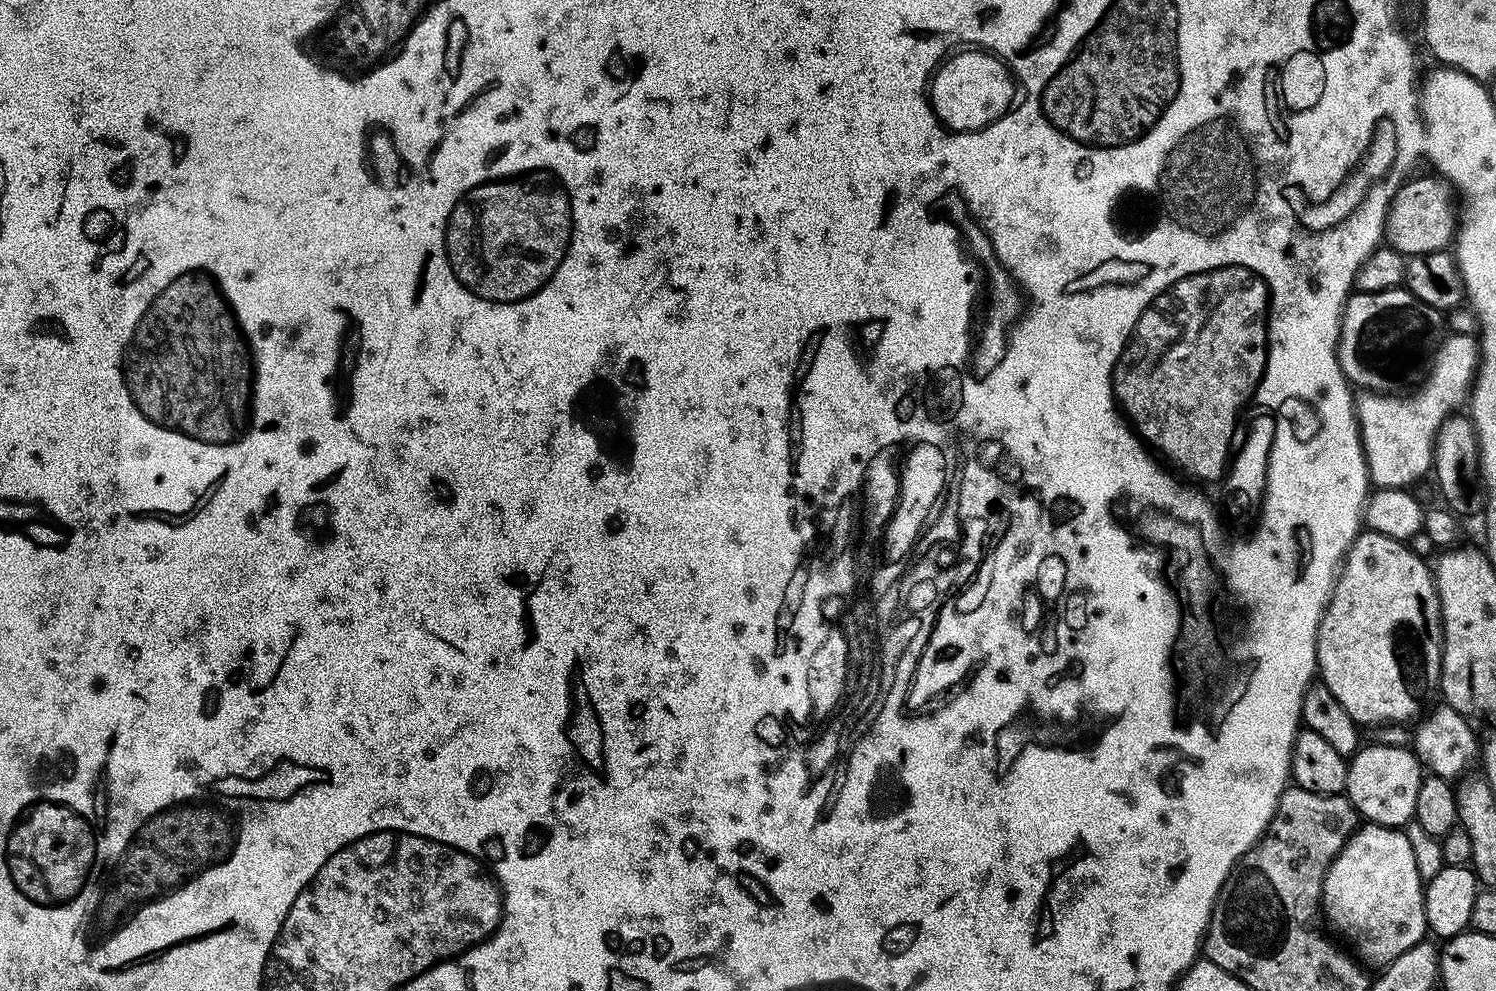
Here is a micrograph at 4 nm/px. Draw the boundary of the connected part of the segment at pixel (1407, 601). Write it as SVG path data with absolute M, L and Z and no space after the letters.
M1371 530L1357 532L1338 569L1336 584L1332 587L1332 596L1328 600L1328 605L1324 608L1324 613L1318 626L1318 634L1316 635L1316 666L1319 679L1330 690L1330 694L1334 694L1334 698L1338 698L1338 702L1342 702L1342 707L1346 709L1346 714L1350 714L1350 718L1354 718L1356 724L1361 726L1367 726L1367 724L1372 724L1371 726L1404 724L1405 722L1415 721L1421 715L1420 707L1432 695L1434 697L1437 695L1440 687L1443 653L1444 621L1440 618L1440 595L1436 589L1436 577L1429 561L1423 556L1414 554L1403 540L1395 540L1386 534L1378 534Z

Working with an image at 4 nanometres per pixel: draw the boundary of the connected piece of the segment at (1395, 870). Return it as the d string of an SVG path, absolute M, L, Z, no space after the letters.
M1370 823L1357 827L1328 867L1322 916L1332 923L1331 931L1341 932L1356 947L1355 955L1369 965L1386 965L1425 939L1424 884L1404 830Z

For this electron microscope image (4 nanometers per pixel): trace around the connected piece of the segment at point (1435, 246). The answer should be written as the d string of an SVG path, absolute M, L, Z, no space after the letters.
M1439 175L1405 179L1388 204L1384 219L1384 240L1387 247L1407 258L1418 254L1443 252L1453 243L1458 227L1458 200L1454 189Z

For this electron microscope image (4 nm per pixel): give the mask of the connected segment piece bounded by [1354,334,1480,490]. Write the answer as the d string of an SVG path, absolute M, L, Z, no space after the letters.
M1448 334L1430 361L1426 379L1411 394L1364 392L1355 397L1356 423L1360 425L1368 478L1377 489L1408 490L1415 480L1422 479L1427 472L1429 475L1438 430L1445 418L1453 415L1460 403L1460 407L1465 403L1479 363L1480 346L1475 335Z

